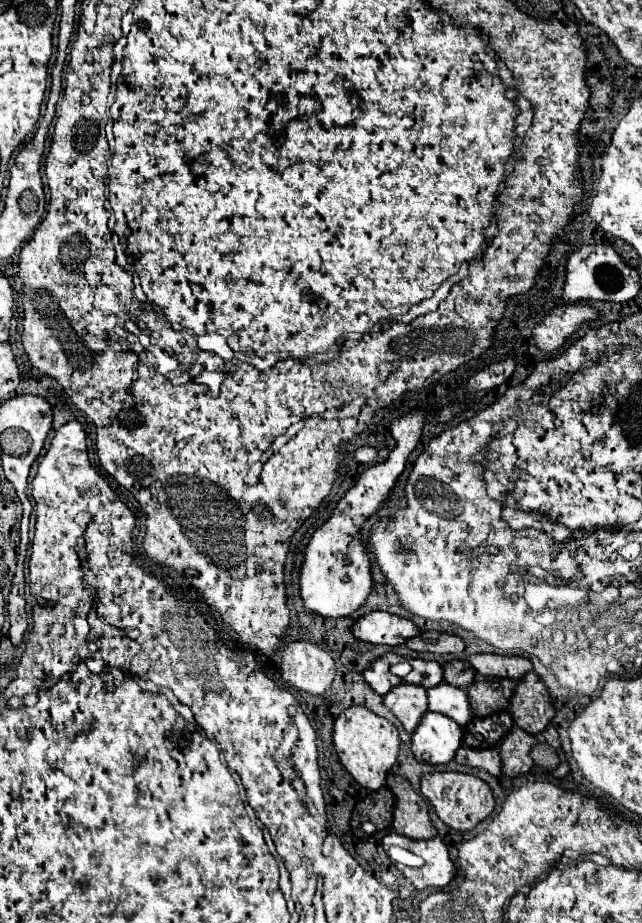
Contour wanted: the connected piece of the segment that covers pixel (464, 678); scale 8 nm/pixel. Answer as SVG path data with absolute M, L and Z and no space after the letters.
M451 660L451 662L447 662L443 666L443 678L451 686L465 688L465 686L469 686L473 682L475 672L465 660Z

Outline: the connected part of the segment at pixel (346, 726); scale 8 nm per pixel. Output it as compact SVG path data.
M351 706L341 712L333 728L333 748L339 756L343 768L367 790L379 790L385 784L387 772L397 760L399 734L397 728L385 718L363 706Z

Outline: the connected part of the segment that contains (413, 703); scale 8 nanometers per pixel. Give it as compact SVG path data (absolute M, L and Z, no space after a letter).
M399 684L383 696L383 704L399 718L399 722L411 734L427 710L425 688L419 688L415 684Z

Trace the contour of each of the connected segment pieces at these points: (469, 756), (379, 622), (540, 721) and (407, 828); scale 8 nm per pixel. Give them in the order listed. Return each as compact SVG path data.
M461 746L455 754L455 762L465 764L465 766L475 766L479 770L493 774L493 776L501 774L501 756L497 750L491 750L491 748Z
M369 612L355 620L351 632L353 638L361 642L397 646L403 644L407 638L417 636L419 628L409 620L393 616L389 612Z
M535 672L533 678L525 676L517 682L515 694L509 700L509 708L515 724L529 734L543 732L545 726L555 716L549 692Z
M389 776L387 786L393 790L395 796L395 810L391 828L407 838L433 838L437 830L433 828L425 800L409 786L407 780Z

